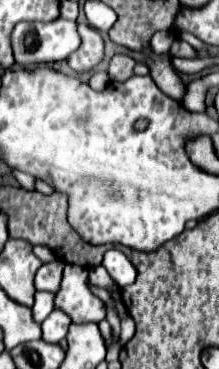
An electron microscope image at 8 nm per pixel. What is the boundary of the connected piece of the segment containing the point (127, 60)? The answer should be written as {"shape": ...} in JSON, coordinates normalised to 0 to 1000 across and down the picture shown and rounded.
{"shape":[[[525,146],[507,157],[507,173],[498,173],[498,206],[507,217],[534,217],[534,222],[562,222],[571,211],[607,206],[607,179],[616,179],[616,163],[580,146]]]}

